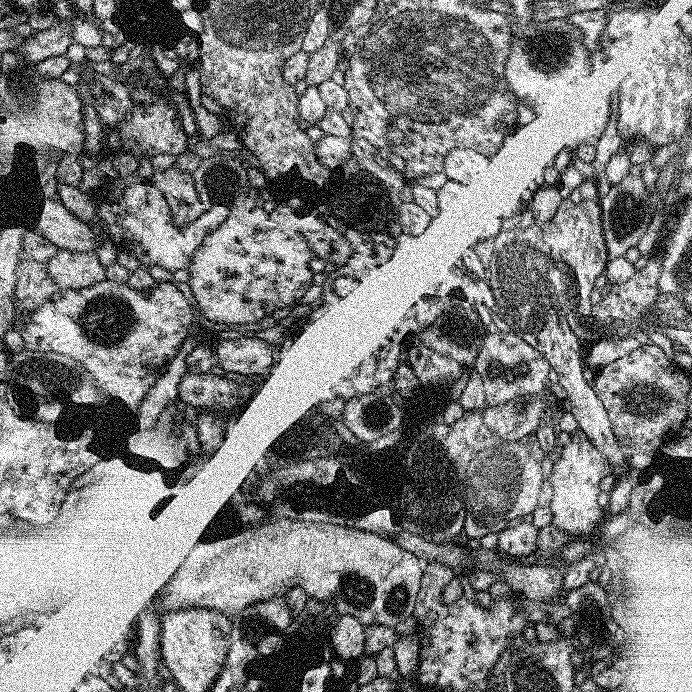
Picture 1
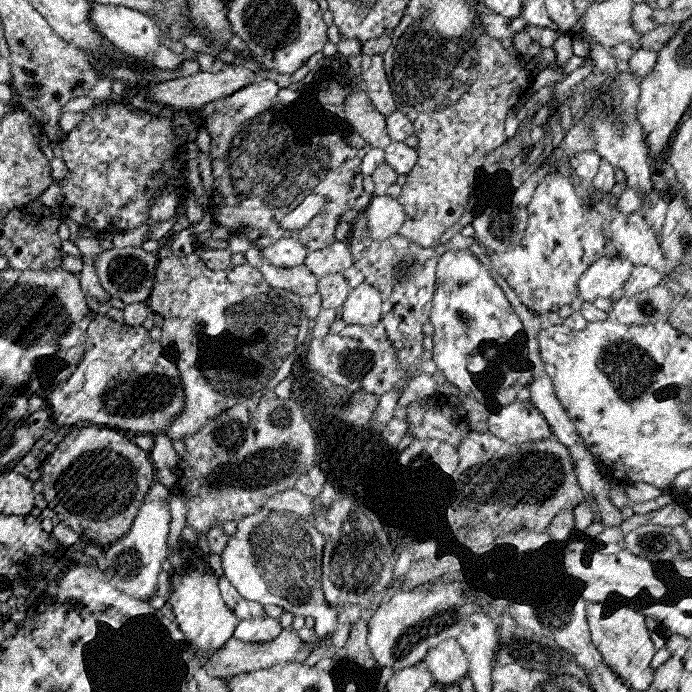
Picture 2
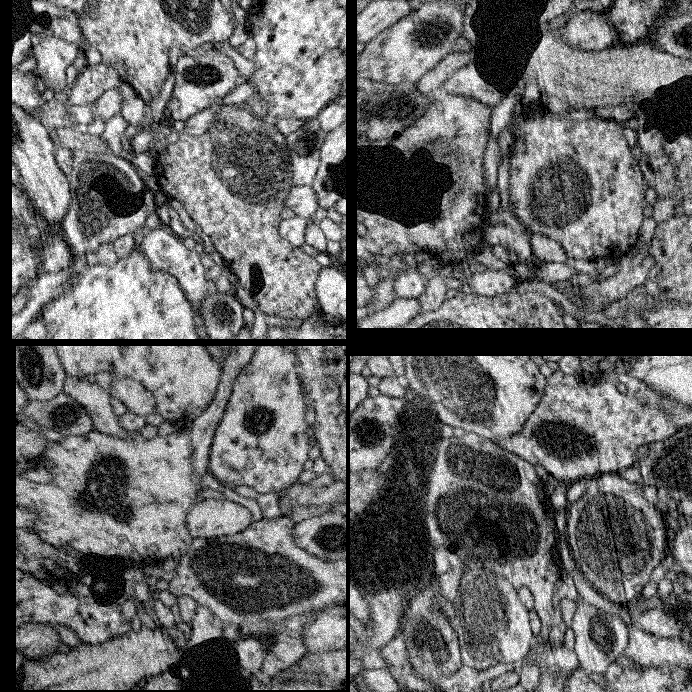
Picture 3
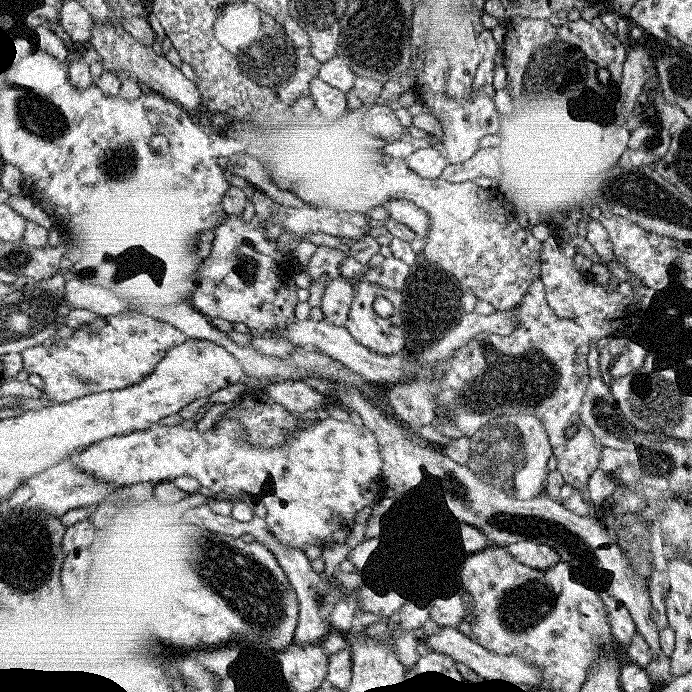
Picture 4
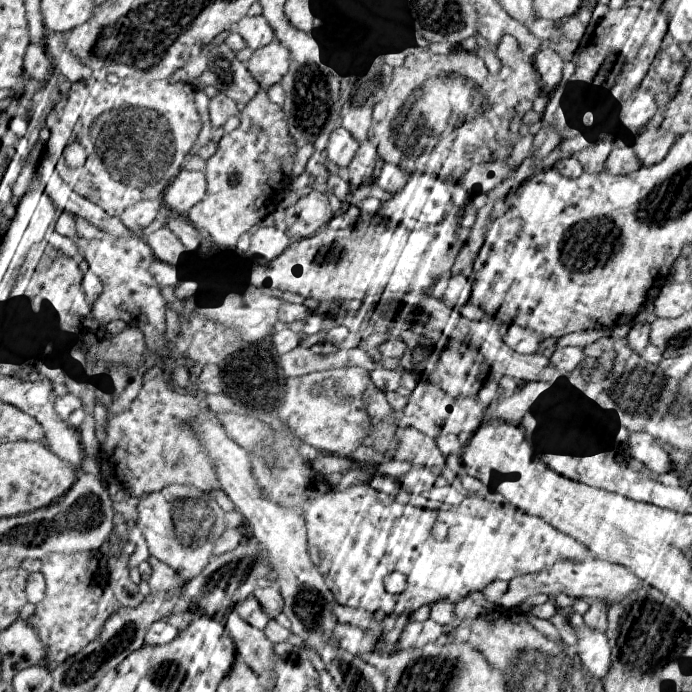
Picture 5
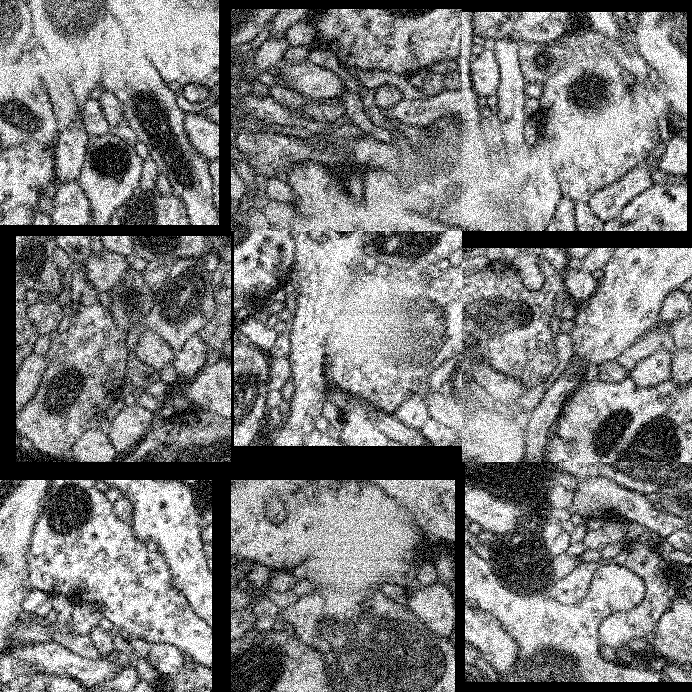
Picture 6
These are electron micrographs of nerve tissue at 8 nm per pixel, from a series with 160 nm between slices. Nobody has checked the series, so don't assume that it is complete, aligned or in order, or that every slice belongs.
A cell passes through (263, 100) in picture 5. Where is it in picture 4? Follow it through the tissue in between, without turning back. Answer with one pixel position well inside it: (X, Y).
(464, 126)

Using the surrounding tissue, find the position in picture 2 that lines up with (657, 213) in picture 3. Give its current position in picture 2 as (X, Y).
(50, 191)

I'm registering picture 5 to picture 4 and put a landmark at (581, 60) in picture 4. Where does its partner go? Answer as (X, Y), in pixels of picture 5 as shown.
(96, 128)

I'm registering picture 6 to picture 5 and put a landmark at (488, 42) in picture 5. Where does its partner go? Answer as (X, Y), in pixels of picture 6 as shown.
(523, 253)

